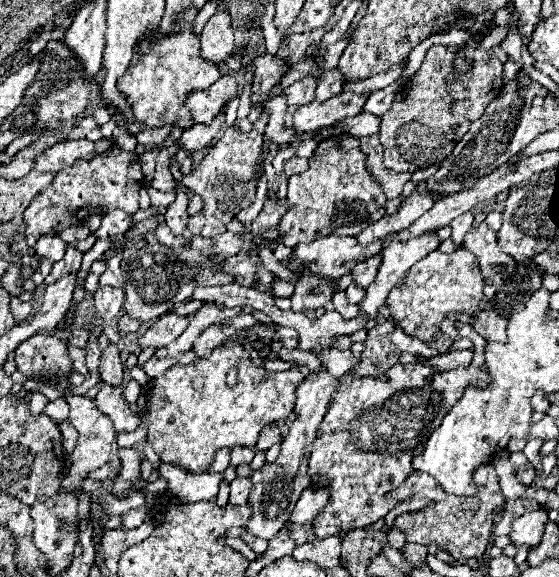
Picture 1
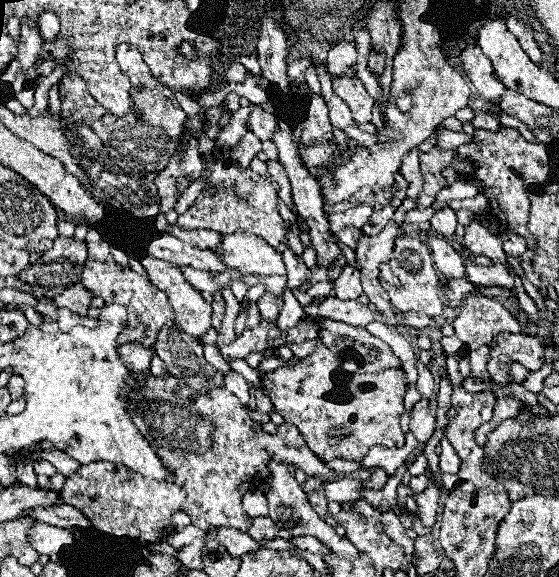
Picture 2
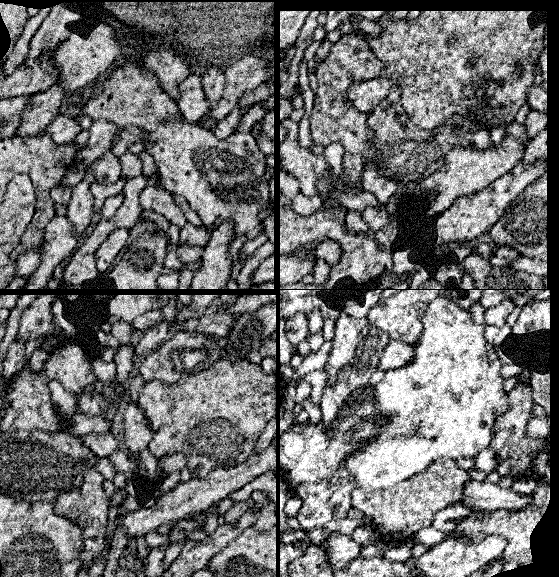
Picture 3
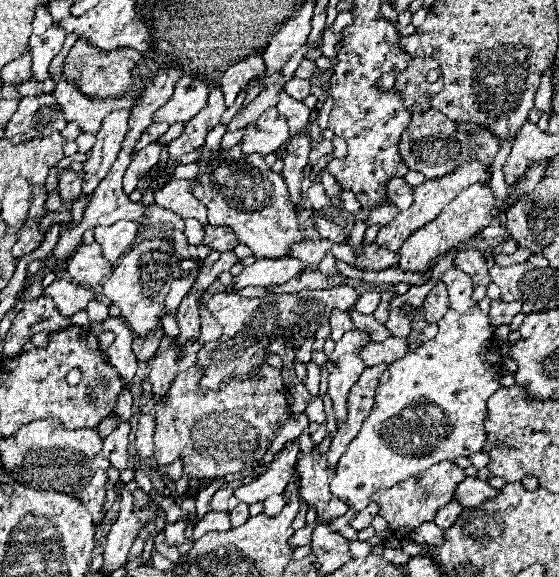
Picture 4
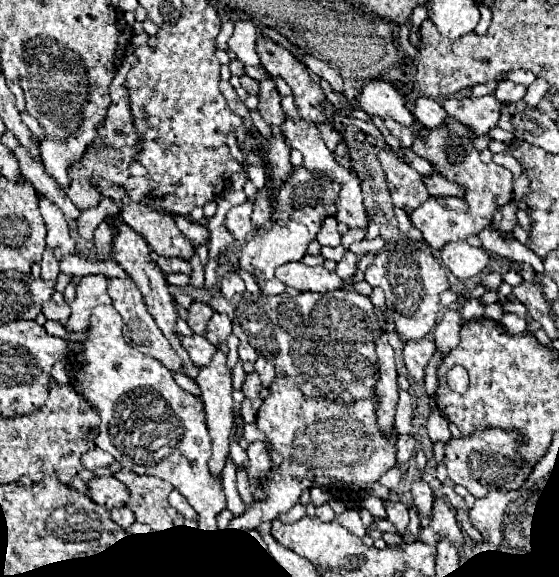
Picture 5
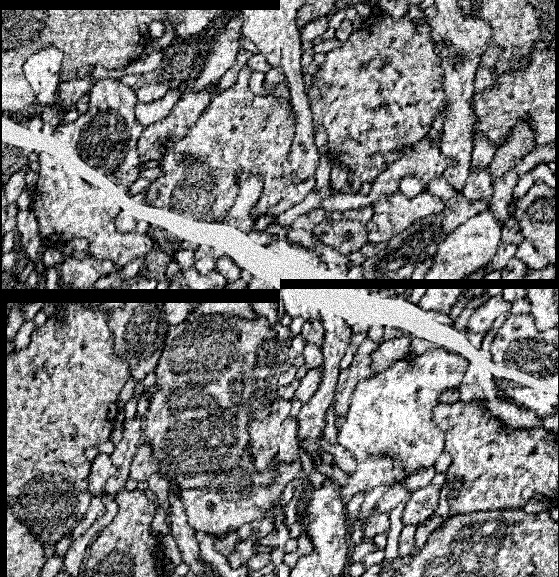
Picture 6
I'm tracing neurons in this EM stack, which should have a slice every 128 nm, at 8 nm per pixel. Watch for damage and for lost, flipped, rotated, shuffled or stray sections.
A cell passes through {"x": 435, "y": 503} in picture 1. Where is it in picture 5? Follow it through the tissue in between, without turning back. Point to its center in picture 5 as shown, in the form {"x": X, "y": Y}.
{"x": 147, "y": 499}

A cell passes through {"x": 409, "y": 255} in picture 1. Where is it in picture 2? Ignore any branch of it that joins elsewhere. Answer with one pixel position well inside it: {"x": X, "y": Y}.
{"x": 192, "y": 314}

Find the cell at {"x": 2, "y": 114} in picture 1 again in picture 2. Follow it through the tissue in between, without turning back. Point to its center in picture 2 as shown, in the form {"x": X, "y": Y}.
{"x": 512, "y": 66}

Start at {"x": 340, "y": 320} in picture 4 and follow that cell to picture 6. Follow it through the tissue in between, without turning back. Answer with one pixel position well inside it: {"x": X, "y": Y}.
{"x": 313, "y": 356}

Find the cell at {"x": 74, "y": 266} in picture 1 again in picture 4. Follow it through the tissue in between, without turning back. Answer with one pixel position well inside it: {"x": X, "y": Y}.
{"x": 109, "y": 141}

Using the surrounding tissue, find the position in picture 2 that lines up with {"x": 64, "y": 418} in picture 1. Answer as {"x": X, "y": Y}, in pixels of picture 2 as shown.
{"x": 494, "y": 418}

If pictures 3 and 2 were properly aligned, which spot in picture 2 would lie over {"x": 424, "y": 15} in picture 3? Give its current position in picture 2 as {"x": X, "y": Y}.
{"x": 122, "y": 5}

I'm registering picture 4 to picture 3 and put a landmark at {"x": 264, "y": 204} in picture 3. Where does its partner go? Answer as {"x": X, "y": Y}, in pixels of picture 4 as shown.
{"x": 270, "y": 203}

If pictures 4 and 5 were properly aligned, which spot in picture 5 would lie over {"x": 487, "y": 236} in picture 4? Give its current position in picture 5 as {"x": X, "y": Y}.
{"x": 71, "y": 236}

